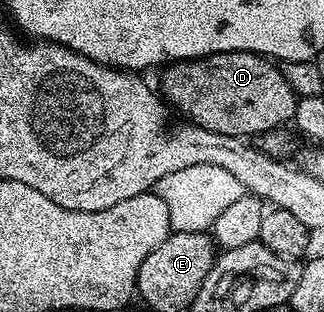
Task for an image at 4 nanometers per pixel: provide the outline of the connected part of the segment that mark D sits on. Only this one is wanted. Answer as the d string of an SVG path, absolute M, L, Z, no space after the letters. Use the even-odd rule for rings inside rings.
M221 52L196 57L187 61L172 62L162 70L162 98L185 117L190 124L215 134L250 138L265 135L287 125L294 115L298 98L280 68L270 59L253 52Z

